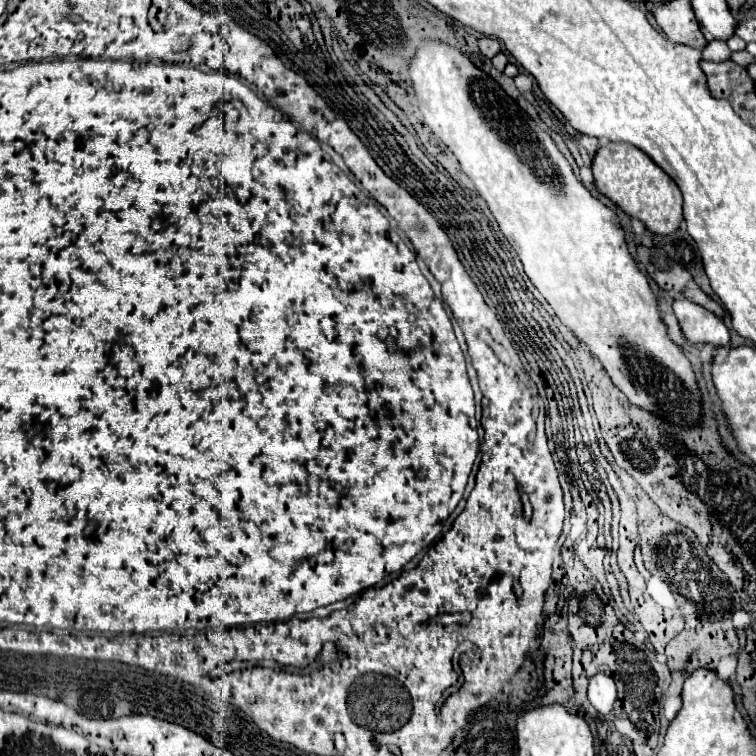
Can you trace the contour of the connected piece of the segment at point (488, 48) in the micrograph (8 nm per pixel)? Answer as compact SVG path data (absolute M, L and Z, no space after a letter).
M480 38L480 52L486 58L494 58L500 52L500 44L494 38Z

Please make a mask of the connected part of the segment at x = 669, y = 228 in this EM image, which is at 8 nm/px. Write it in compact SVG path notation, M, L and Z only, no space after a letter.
M608 142L592 162L596 188L616 202L628 216L638 218L652 234L672 234L682 222L682 192L676 182L660 170L642 150L626 142Z

